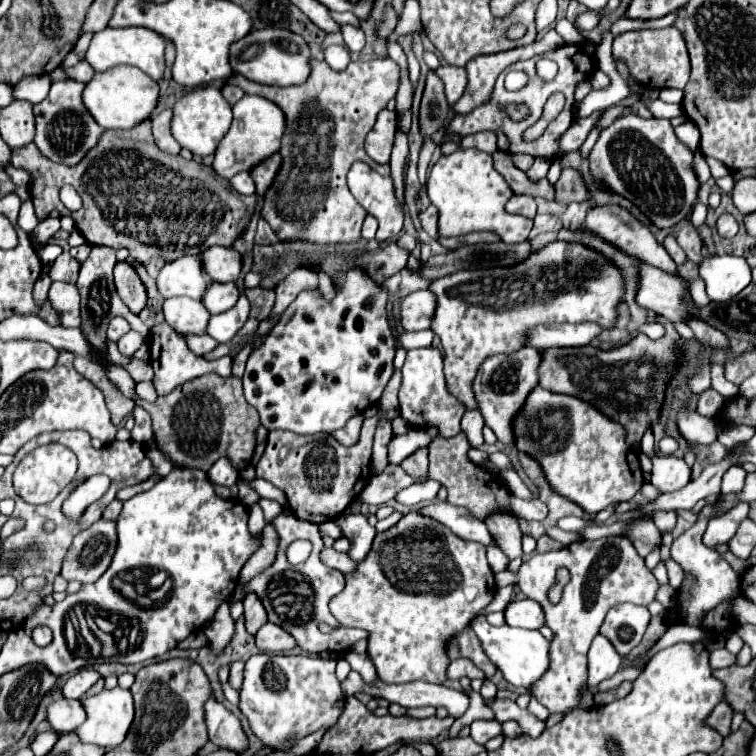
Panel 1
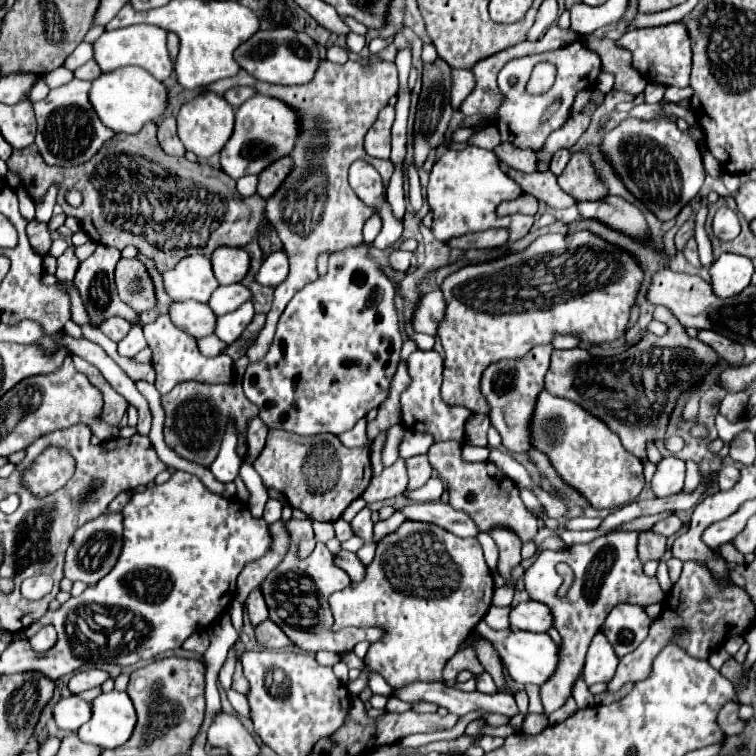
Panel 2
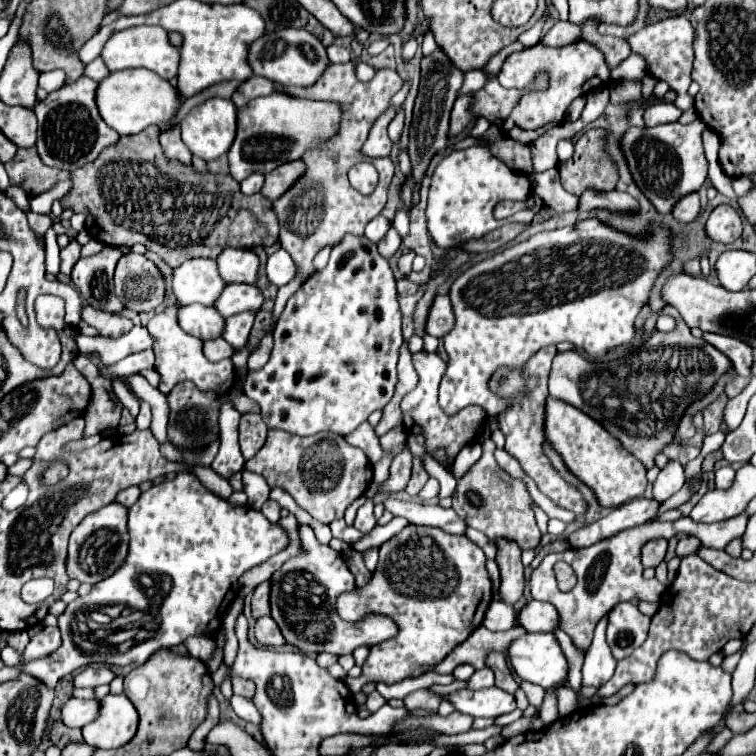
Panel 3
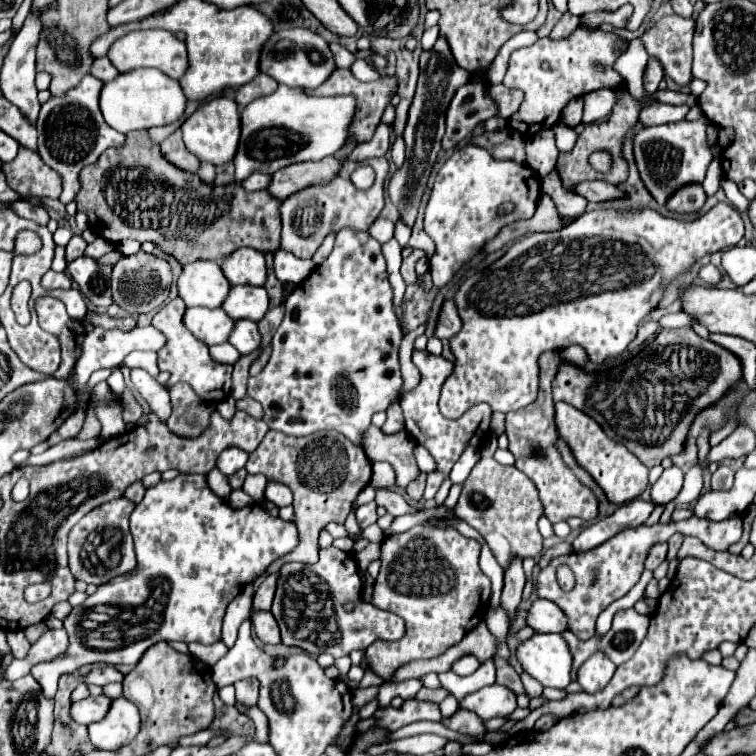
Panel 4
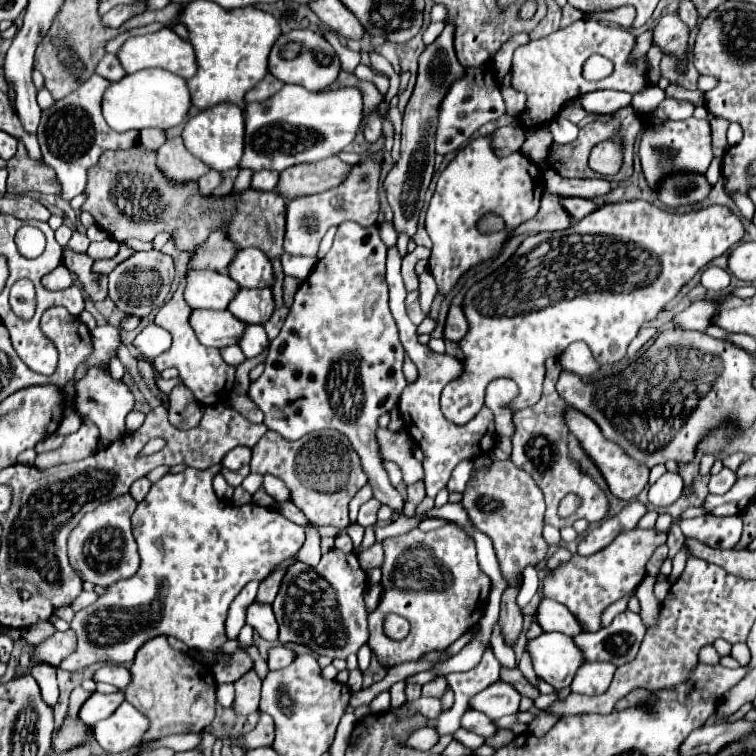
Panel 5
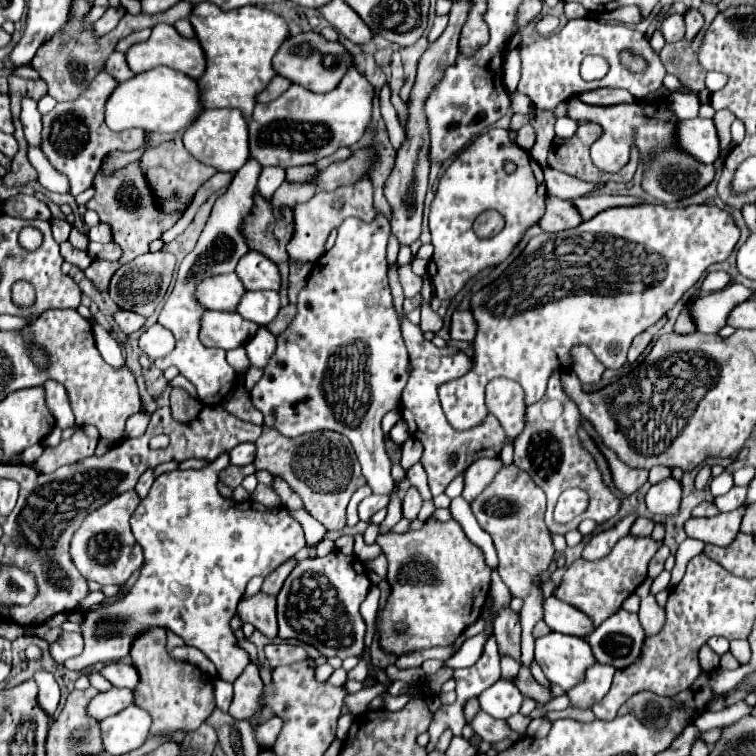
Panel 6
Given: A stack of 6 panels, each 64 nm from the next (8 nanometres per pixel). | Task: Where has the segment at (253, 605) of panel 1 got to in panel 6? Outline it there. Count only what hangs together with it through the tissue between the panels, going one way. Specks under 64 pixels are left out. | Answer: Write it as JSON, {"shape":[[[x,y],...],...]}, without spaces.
{"shape":[[[288,560],[288,562],[280,564],[280,568],[276,568],[270,576],[266,576],[266,578],[264,578],[262,592],[264,592],[264,594],[268,594],[268,596],[276,596],[276,594],[280,592],[280,588],[282,588],[282,584],[284,584],[286,576],[292,572],[292,568],[294,568],[294,566],[296,566],[296,562],[294,562],[294,560]]]}

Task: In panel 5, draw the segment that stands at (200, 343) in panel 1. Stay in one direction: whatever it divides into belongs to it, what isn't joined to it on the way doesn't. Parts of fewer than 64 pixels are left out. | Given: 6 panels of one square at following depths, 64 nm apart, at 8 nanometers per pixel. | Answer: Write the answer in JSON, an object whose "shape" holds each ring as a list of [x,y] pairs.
{"shape":[[[228,346],[228,348],[220,348],[220,356],[226,364],[230,366],[238,366],[244,360],[244,354],[240,352],[238,346]]]}

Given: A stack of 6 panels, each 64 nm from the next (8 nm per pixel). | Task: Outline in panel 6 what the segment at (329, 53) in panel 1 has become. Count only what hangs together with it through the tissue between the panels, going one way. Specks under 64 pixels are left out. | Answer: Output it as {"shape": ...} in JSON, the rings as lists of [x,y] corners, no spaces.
{"shape":[[[353,56],[344,80],[332,92],[314,94],[292,84],[276,100],[268,104],[256,104],[252,120],[248,122],[250,158],[262,166],[290,168],[312,164],[312,160],[326,158],[342,146],[350,148],[360,140],[360,136],[366,132],[366,126],[370,124],[372,98],[374,88],[364,76],[358,74]]]}

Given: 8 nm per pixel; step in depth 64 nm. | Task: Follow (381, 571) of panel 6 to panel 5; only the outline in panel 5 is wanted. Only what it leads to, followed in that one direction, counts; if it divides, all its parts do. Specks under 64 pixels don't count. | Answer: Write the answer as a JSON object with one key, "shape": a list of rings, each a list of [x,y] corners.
{"shape":[[[374,542],[370,548],[362,550],[362,552],[358,554],[358,560],[360,560],[360,566],[362,566],[366,572],[368,572],[370,568],[374,568],[374,566],[382,566],[382,560],[384,560],[382,544]]]}

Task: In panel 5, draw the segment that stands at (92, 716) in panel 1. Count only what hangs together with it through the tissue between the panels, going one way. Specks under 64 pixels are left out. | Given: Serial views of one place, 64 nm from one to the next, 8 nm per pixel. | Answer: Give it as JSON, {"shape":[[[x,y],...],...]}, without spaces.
{"shape":[[[128,702],[120,704],[120,708],[116,708],[116,712],[110,718],[100,720],[92,726],[94,740],[108,754],[118,754],[140,744],[146,730],[148,730],[148,718],[142,716]]]}

